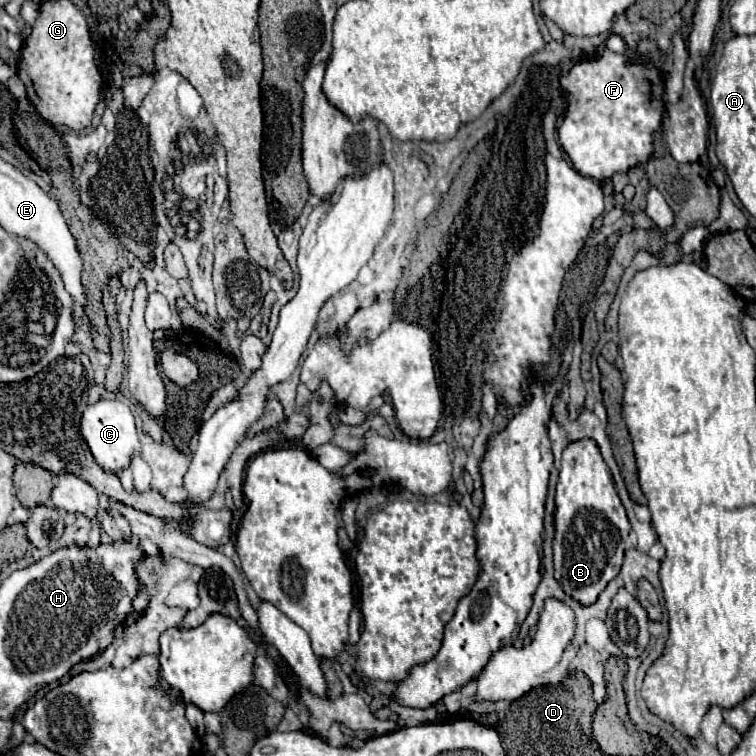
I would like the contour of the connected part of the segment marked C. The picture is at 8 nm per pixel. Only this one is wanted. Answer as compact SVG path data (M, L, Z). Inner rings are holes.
M99 400L93 406L87 406L87 410L83 412L83 418L81 418L81 434L83 434L85 442L89 444L91 454L95 456L97 464L109 474L119 476L121 470L129 468L131 458L135 454L141 454L141 444L139 444L133 414L131 414L129 406L119 400Z

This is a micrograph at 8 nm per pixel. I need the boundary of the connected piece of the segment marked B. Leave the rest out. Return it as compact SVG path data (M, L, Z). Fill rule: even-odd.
M593 438L575 440L563 450L555 504L555 578L569 596L589 606L619 574L625 540L631 530L625 508L615 492L613 476Z

